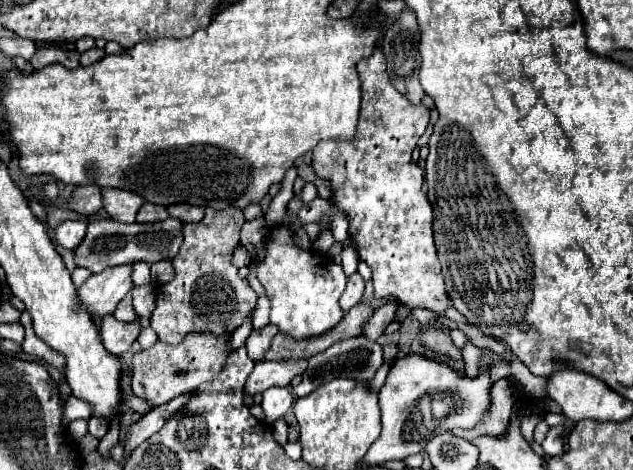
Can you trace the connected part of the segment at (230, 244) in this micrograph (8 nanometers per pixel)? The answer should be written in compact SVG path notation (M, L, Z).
M206 208L204 220L198 224L184 224L182 234L184 242L180 246L180 252L172 260L172 266L176 270L176 276L172 282L160 284L156 288L156 308L150 316L150 326L158 334L160 340L168 344L178 344L188 332L234 332L236 326L242 324L242 320L248 316L248 312L256 306L256 292L248 286L238 276L238 270L230 262L230 252L236 248L240 242L240 230L242 224L246 222L244 214L240 208L224 208L224 210L214 210Z

